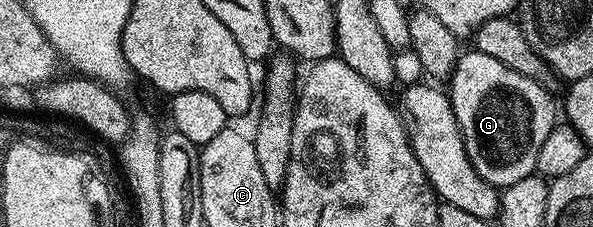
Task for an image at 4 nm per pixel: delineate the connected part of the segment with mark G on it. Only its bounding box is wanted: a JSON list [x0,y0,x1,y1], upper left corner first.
[450,49,558,189]

